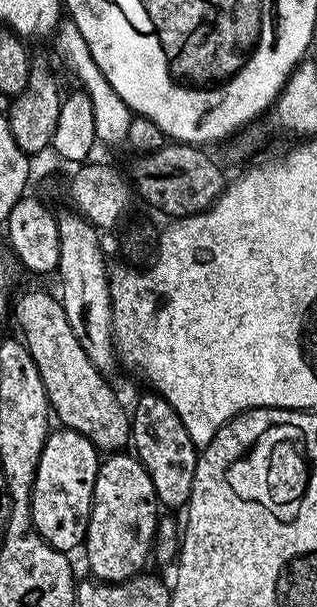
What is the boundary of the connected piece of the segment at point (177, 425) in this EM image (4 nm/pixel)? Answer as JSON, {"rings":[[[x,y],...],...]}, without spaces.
{"rings":[[[155,391],[145,394],[131,405],[131,449],[143,463],[151,483],[155,483],[155,495],[162,506],[177,509],[188,506],[191,487],[195,483],[195,467],[199,456],[198,446],[194,445],[183,419]]]}

